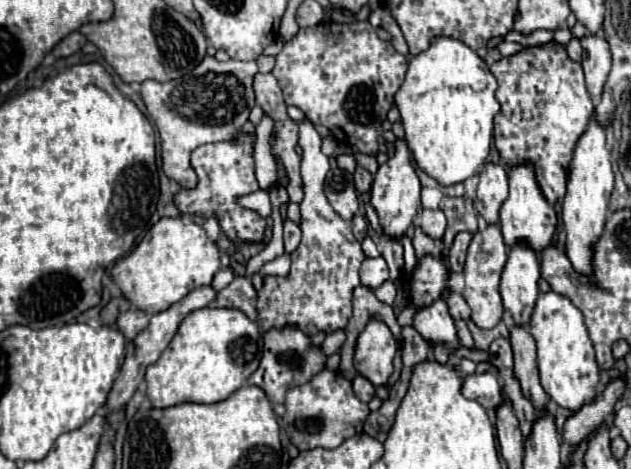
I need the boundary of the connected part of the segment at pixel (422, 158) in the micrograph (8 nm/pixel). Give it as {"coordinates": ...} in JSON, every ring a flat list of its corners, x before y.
{"coordinates":[[435,38,431,46,409,60,407,76,395,94,395,104,401,112,401,122,405,126,405,140,413,152,417,166,441,186,451,186,465,182,477,174,479,166,485,164,493,140,493,118,499,112,499,102,495,98,497,80,489,72,489,66,475,50,453,38]]}

